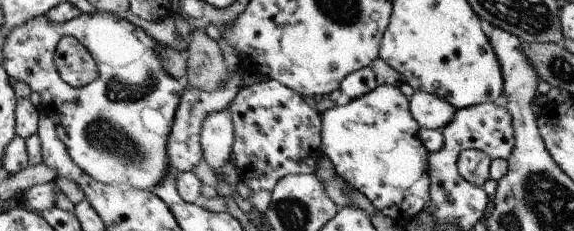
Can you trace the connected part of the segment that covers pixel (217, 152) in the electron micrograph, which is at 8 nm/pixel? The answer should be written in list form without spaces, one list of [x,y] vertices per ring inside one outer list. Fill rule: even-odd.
[[[226,110],[210,113],[203,122],[200,133],[202,158],[218,176],[216,191],[219,196],[232,197],[233,187],[221,177],[223,165],[228,163],[229,153],[233,152],[234,127],[232,117]]]

